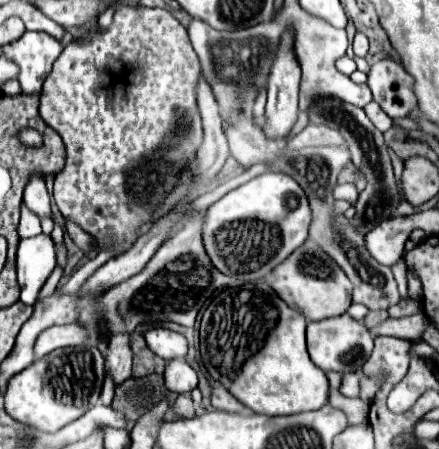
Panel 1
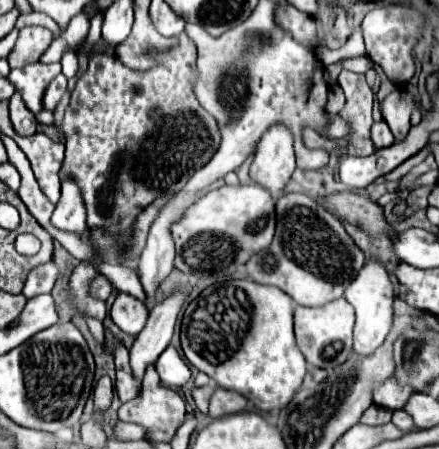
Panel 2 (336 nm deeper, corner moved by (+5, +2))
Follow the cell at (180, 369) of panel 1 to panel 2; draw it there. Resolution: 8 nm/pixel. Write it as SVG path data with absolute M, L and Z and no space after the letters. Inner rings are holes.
M169 346L161 354L161 358L155 362L155 368L165 386L183 386L191 378L187 364L183 362L183 358L177 354L177 350L173 346Z

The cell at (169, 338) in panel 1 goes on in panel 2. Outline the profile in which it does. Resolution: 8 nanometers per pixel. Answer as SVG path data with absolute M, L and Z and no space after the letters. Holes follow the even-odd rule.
M119 292L115 296L115 302L111 306L111 320L127 334L131 336L137 336L145 322L147 322L147 308L141 300L137 300L135 296L131 294L125 294L125 292Z

